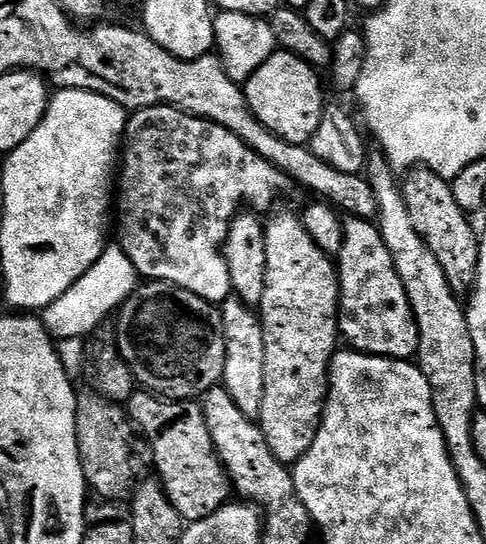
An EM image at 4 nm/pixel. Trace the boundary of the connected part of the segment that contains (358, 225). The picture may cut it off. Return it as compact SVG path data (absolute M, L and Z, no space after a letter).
M351 217L343 220L334 268L338 280L338 331L343 342L345 339L351 350L361 351L364 355L415 360L418 325L375 222Z

